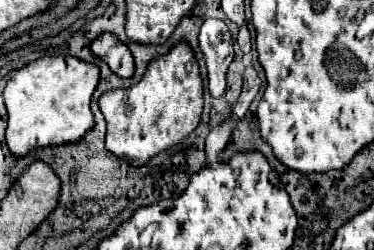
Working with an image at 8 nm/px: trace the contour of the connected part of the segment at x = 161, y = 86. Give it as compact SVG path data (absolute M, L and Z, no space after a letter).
M180 43L170 53L156 57L142 81L134 87L126 91L108 91L98 99L98 103L108 123L106 149L130 165L142 167L160 151L184 143L198 127L204 105L198 61L194 59L192 49L186 43Z

